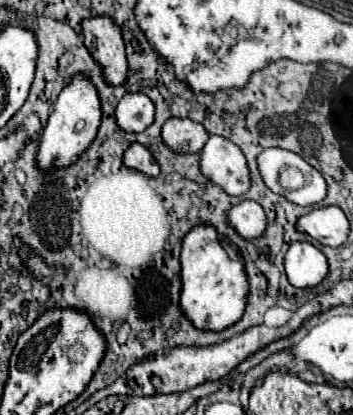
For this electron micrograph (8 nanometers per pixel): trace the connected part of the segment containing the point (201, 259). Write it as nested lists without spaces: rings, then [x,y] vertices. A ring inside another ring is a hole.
[[[211,226],[193,228],[181,250],[181,314],[197,328],[209,332],[221,332],[239,322],[247,302],[247,282],[243,262],[231,258],[221,244],[221,236]]]

